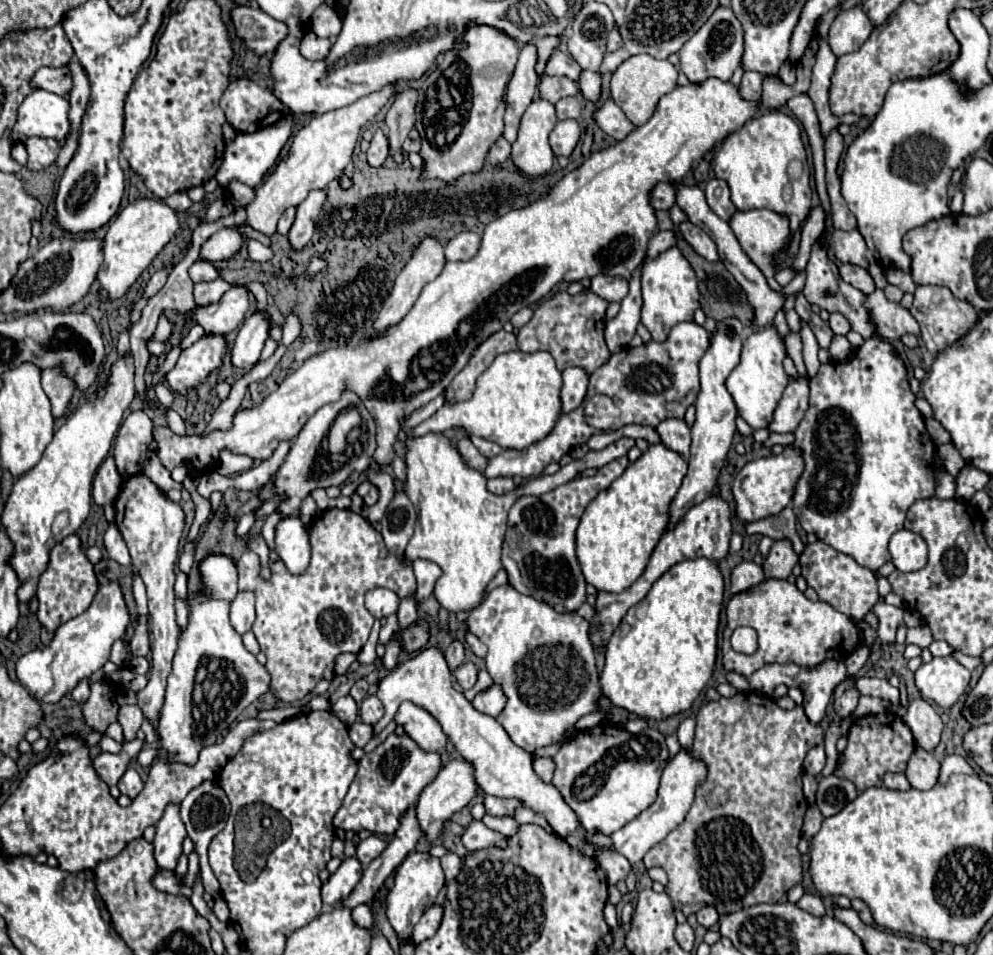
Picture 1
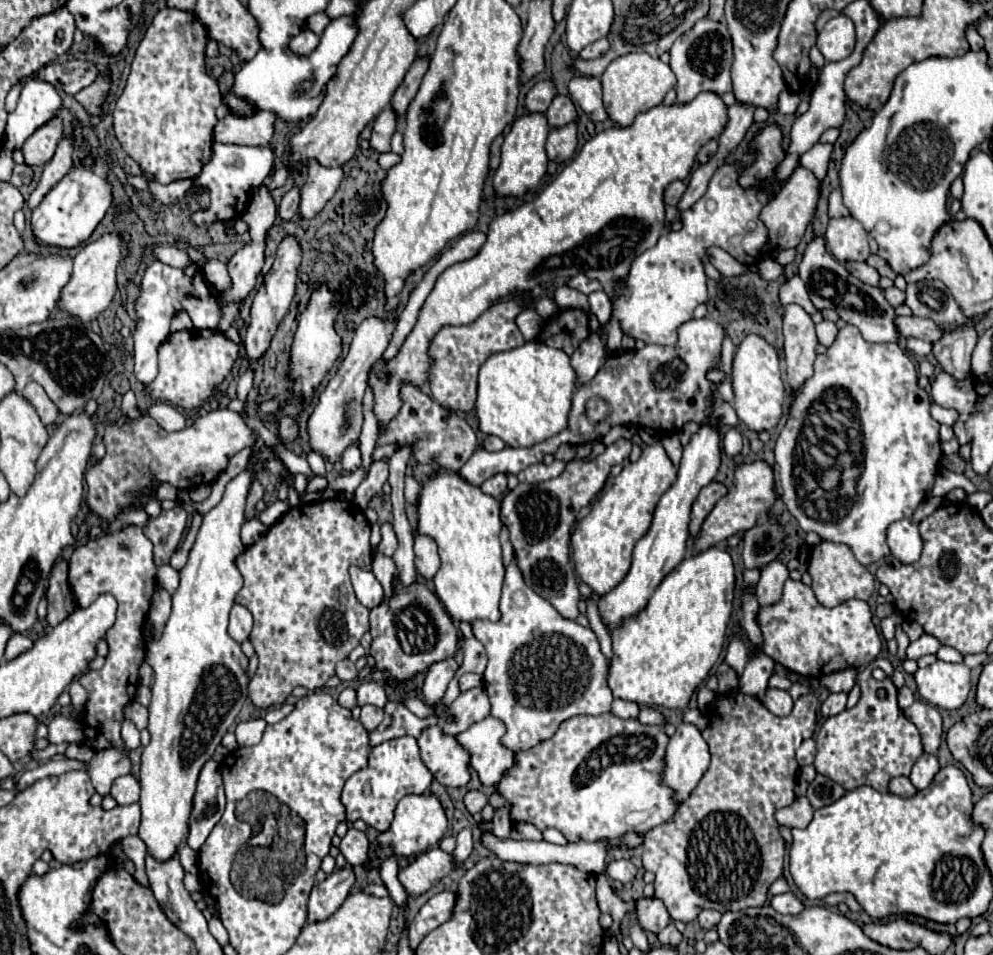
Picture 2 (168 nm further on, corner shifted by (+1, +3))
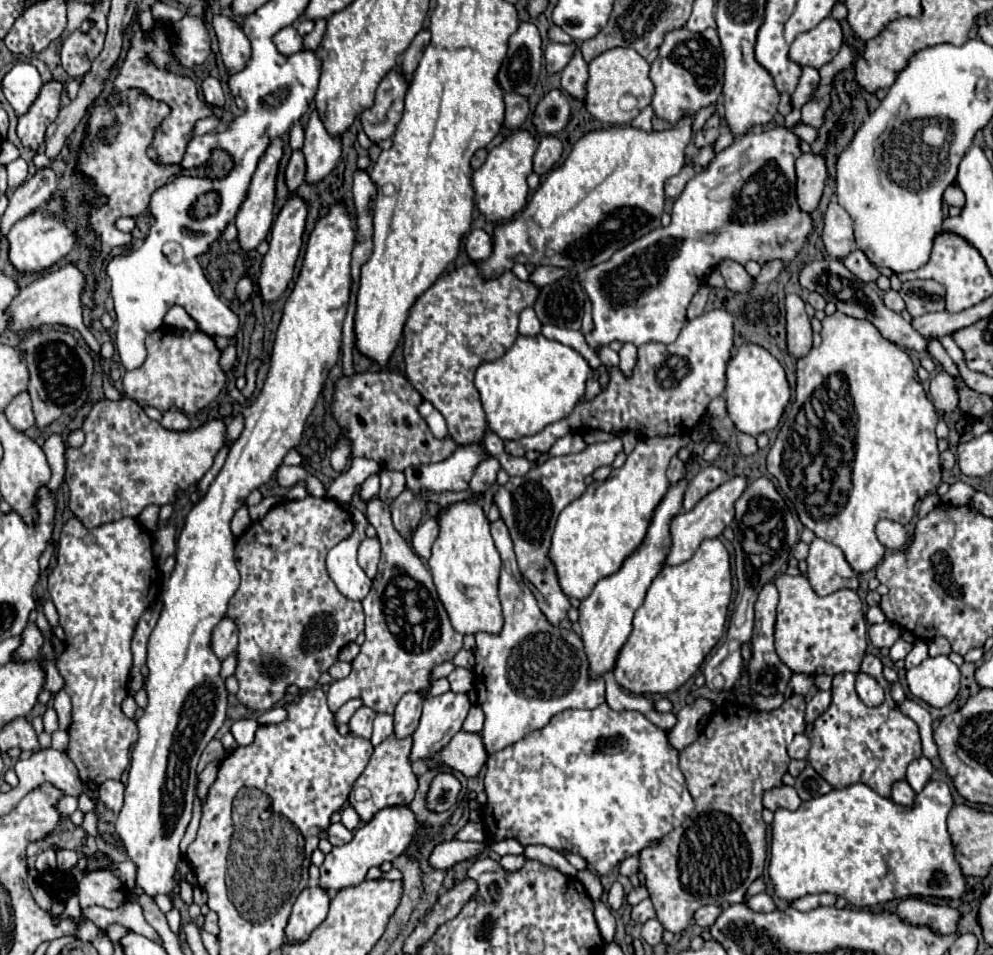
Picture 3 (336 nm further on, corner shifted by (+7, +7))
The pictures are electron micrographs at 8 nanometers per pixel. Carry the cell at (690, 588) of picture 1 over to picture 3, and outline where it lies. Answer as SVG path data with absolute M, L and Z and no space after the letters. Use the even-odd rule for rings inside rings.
M705 539L689 561L681 565L665 565L661 573L653 579L651 587L647 589L643 605L635 613L633 631L627 643L623 645L623 651L619 651L619 659L615 661L613 673L617 683L635 695L645 693L669 695L677 691L683 683L687 683L695 675L705 657L723 637L729 603L731 603L729 553L719 539Z

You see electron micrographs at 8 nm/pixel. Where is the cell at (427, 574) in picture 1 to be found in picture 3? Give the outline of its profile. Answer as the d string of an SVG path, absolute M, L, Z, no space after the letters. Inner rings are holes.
M427 519L423 521L411 535L411 543L413 543L413 549L415 553L421 557L421 559L429 559L431 557L431 545L433 541L437 539L437 533L439 533L439 525L435 519Z

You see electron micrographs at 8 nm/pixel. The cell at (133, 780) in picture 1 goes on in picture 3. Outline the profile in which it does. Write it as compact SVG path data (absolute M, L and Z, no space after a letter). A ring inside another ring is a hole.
M107 779L99 787L99 801L103 801L107 809L119 813L123 807L123 793L125 793L125 785L119 779Z

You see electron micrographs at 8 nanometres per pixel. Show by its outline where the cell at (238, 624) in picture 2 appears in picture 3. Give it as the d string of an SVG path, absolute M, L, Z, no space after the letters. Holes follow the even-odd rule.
M223 617L213 629L213 651L219 659L225 659L237 649L237 623L229 617Z

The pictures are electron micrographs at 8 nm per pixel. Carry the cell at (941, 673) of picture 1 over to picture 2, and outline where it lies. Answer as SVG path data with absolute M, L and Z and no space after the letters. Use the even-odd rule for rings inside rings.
M935 661L915 673L919 695L939 709L959 709L971 689L969 669L963 663Z

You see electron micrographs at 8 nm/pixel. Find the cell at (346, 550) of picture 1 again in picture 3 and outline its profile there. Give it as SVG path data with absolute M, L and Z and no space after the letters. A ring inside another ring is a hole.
M305 497L301 501L281 501L277 503L267 515L263 521L259 523L251 523L249 529L237 539L235 543L235 561L237 561L237 569L241 573L241 585L237 589L237 593L231 597L229 601L229 611L227 611L227 617L235 619L237 627L239 627L239 647L237 647L237 655L239 655L239 661L237 661L237 671L235 671L235 677L239 681L239 691L237 691L237 699L249 707L249 709L257 709L257 711L269 711L273 709L285 695L287 687L289 685L297 685L299 689L313 689L317 685L317 679L323 671L327 671L335 661L337 661L337 655L339 651L357 639L359 633L363 633L363 607L361 607L361 601L351 601L347 597L343 597L339 593L339 589L335 587L335 583L331 581L329 573L327 573L327 565L325 565L325 557L327 557L327 551L331 547L335 547L337 543L341 543L343 539L347 539L347 535L351 535L353 531L353 519L351 519L351 513L347 509L343 509L341 503L337 503L335 499L329 499L329 497Z

